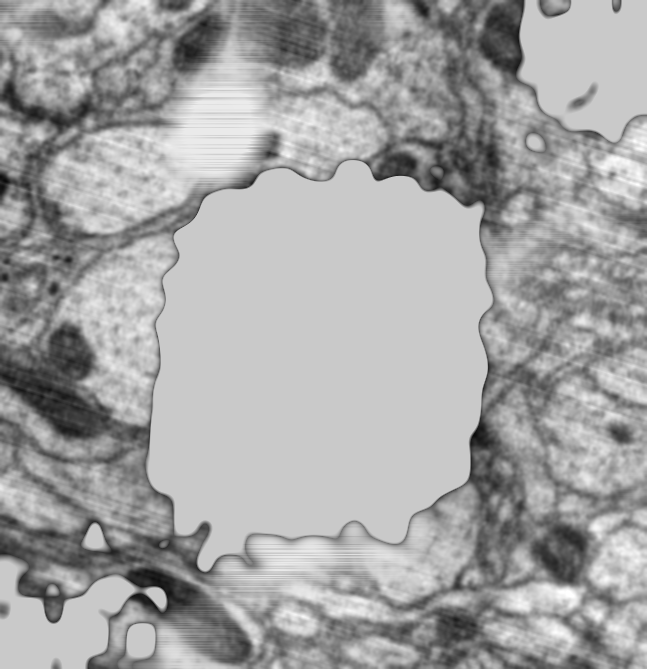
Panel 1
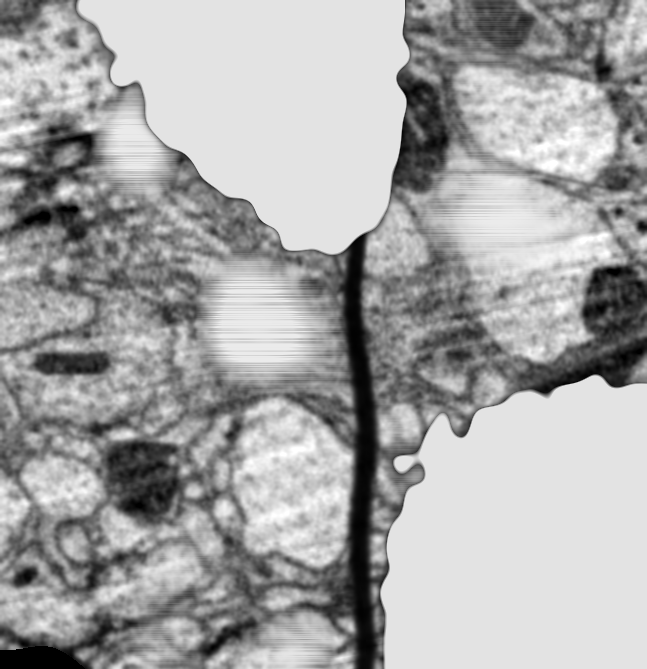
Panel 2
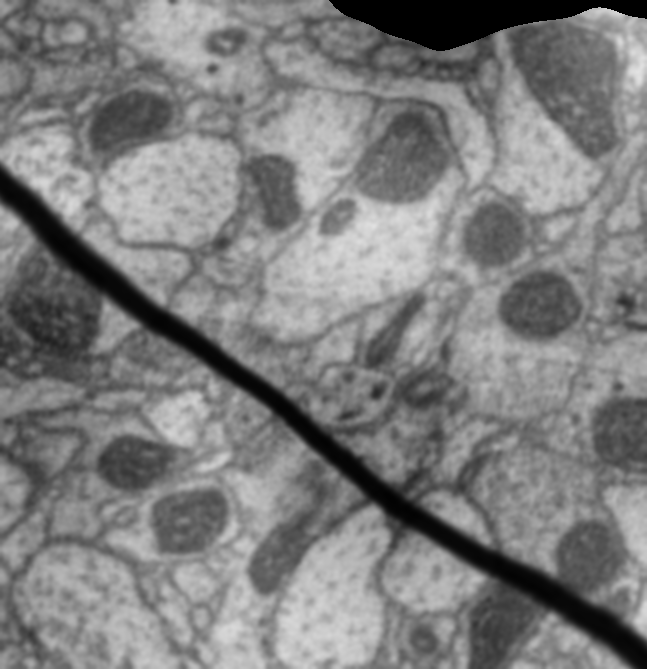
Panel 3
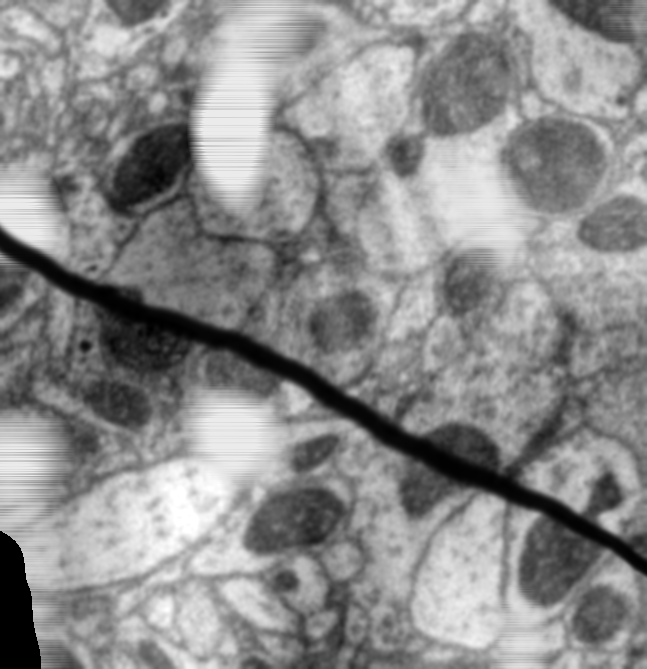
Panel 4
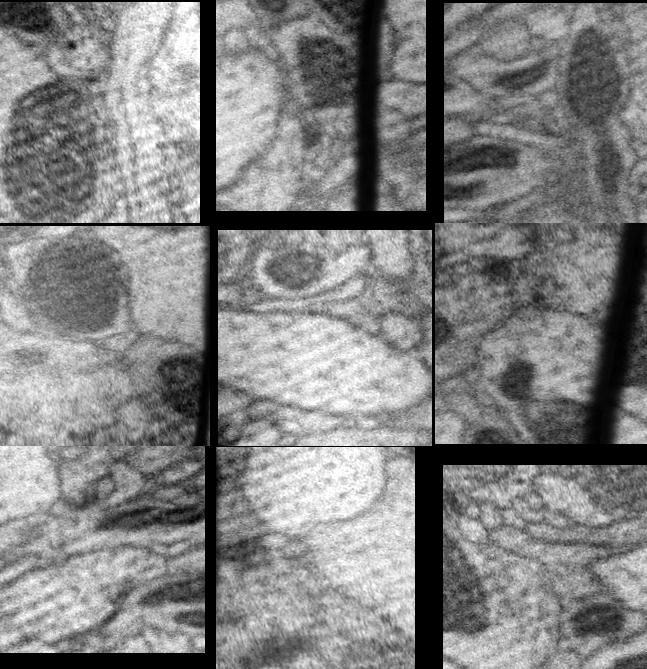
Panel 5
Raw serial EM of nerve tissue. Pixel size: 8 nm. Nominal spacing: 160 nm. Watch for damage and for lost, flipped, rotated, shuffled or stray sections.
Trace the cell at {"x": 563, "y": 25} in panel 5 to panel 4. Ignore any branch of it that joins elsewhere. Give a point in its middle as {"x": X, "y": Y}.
{"x": 160, "y": 610}

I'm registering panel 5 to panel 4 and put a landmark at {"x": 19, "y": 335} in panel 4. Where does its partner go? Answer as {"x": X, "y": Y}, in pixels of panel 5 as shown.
{"x": 182, "y": 165}

